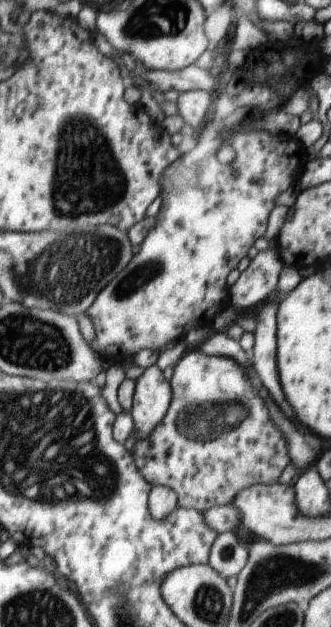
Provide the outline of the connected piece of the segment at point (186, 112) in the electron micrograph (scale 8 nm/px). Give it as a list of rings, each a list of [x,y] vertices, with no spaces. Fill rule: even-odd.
[[[199,89],[177,93],[177,115],[183,123],[190,125],[194,131],[203,129],[205,121],[212,118],[214,96]]]

